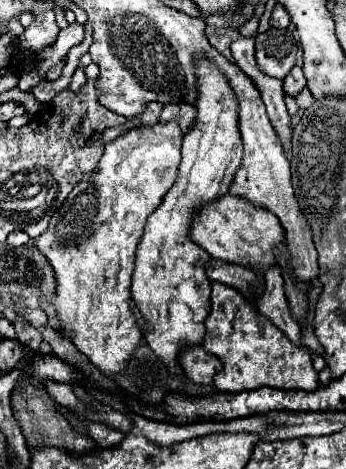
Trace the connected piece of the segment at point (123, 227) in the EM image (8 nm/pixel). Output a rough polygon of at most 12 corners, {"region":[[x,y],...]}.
{"region":[[182,131],[106,143],[36,247],[70,341],[104,375],[142,339],[130,277]]}

